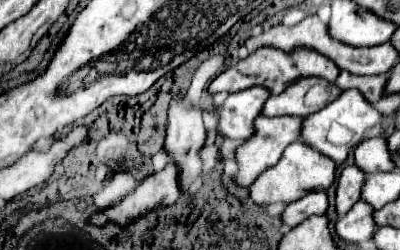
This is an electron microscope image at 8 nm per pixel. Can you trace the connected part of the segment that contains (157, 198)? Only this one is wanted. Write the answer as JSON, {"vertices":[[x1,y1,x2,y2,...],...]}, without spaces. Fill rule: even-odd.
{"vertices":[[170,163,160,173,150,175,134,193,124,197,120,203,104,209,102,213,92,215,90,221,94,225,106,225,108,221,124,221,126,225,150,209,174,205,180,195,182,187,178,181,178,167]]}

